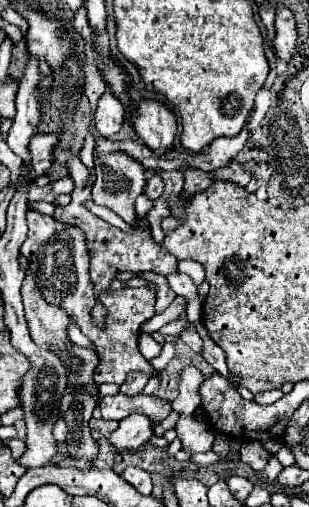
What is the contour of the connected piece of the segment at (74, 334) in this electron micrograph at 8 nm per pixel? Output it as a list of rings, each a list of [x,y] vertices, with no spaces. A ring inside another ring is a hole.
[[[69,323],[69,329],[67,329],[67,333],[69,333],[69,339],[73,341],[73,343],[77,343],[77,345],[83,345],[83,347],[93,347],[91,345],[91,341],[81,333],[81,329],[75,325],[75,323]]]

